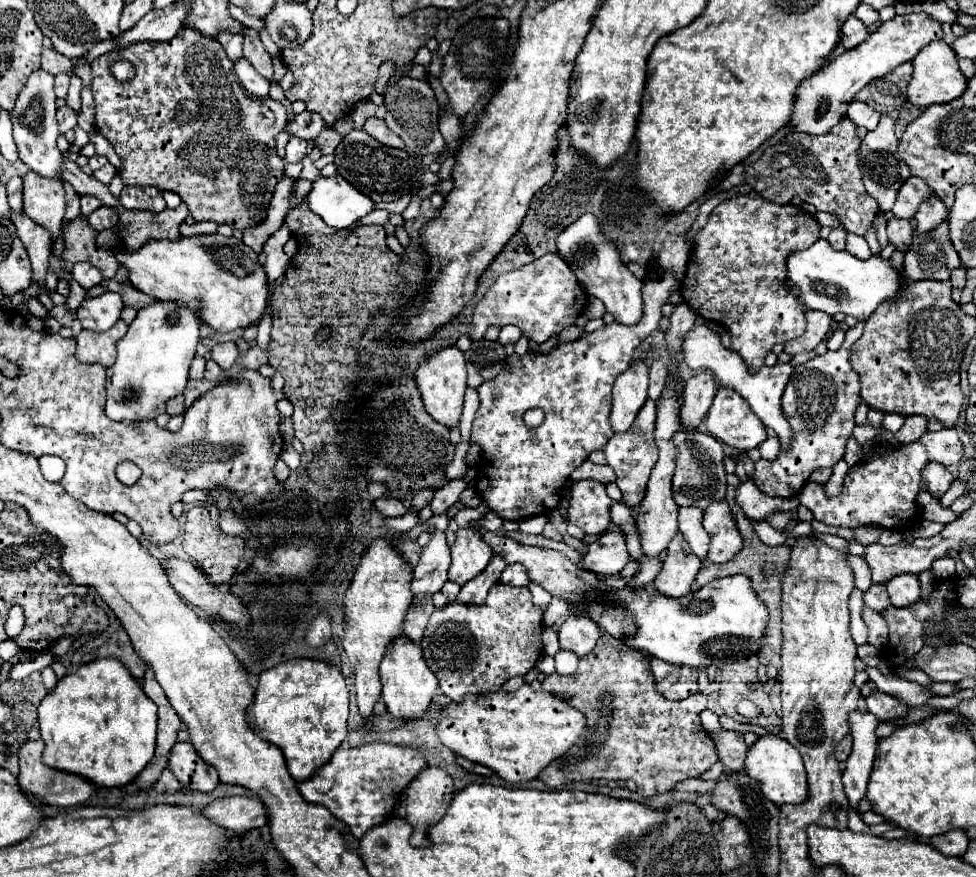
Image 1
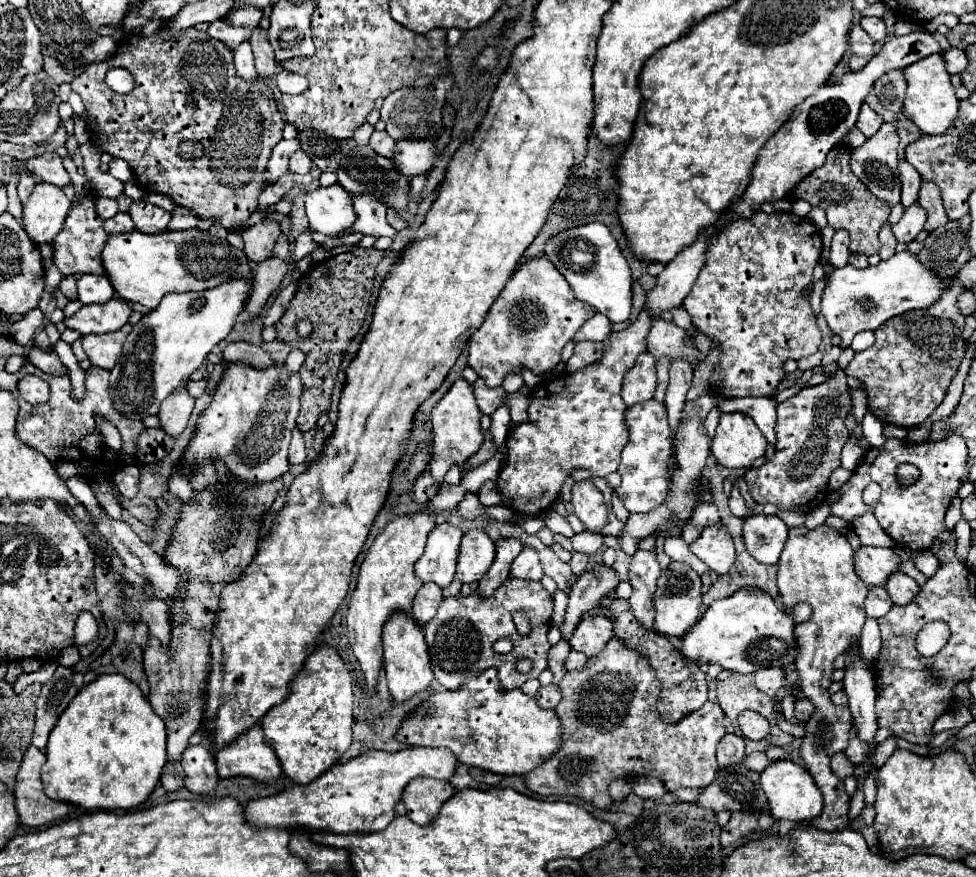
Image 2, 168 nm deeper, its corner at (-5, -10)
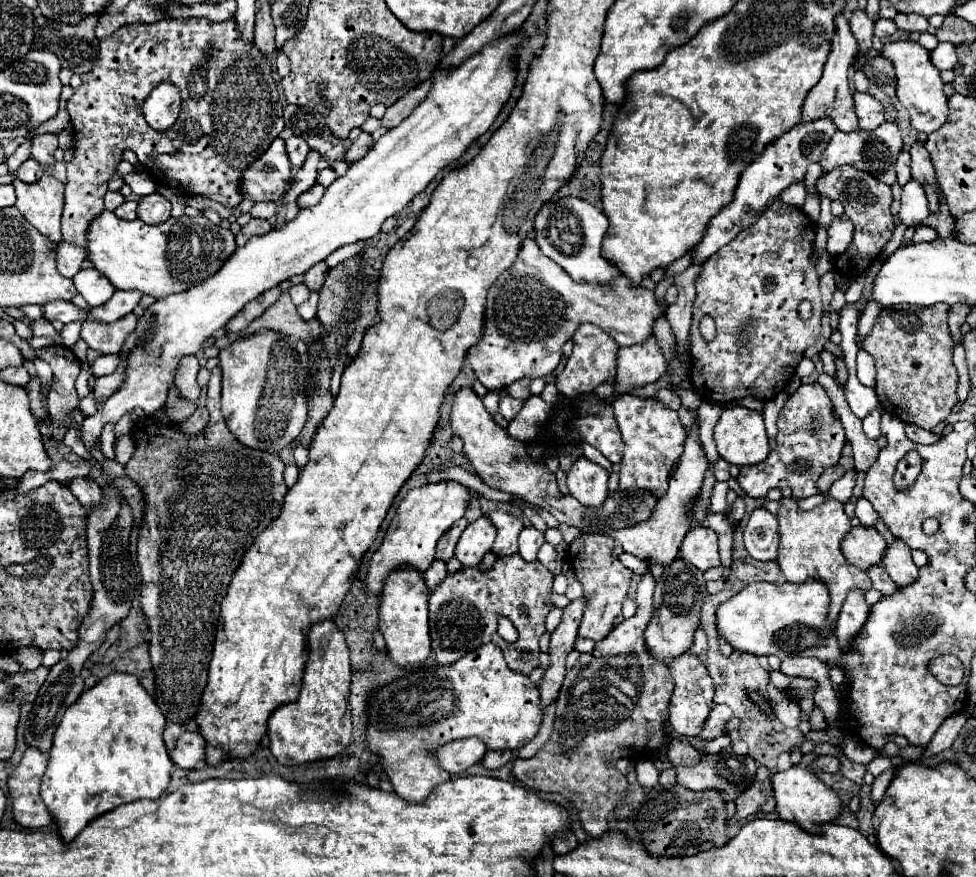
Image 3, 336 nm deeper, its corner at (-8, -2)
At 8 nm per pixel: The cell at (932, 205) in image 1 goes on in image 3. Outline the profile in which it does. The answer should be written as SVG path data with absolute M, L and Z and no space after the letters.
M917 140L911 150L911 176L919 182L929 182L933 188L937 188L937 178L935 178L935 170L931 164L931 158L923 146L923 140Z

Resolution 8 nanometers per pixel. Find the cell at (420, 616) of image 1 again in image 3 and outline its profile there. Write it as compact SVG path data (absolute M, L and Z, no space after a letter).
M433 560L433 566L425 570L425 580L427 580L429 588L435 588L445 576L447 576L447 566L439 560Z

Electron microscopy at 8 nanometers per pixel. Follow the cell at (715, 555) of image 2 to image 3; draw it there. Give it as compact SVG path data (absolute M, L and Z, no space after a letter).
M691 528L681 544L681 558L683 562L695 566L697 570L705 572L709 568L717 568L719 550L717 550L717 534L711 528Z

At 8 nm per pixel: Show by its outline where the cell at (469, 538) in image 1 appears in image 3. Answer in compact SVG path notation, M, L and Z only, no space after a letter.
M481 516L463 530L455 548L455 556L463 566L479 566L483 556L493 548L493 542L495 526L487 516Z

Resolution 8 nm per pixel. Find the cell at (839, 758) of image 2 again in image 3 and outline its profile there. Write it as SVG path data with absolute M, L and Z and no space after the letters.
M817 756L815 760L815 768L821 772L839 772L839 760L833 756Z

